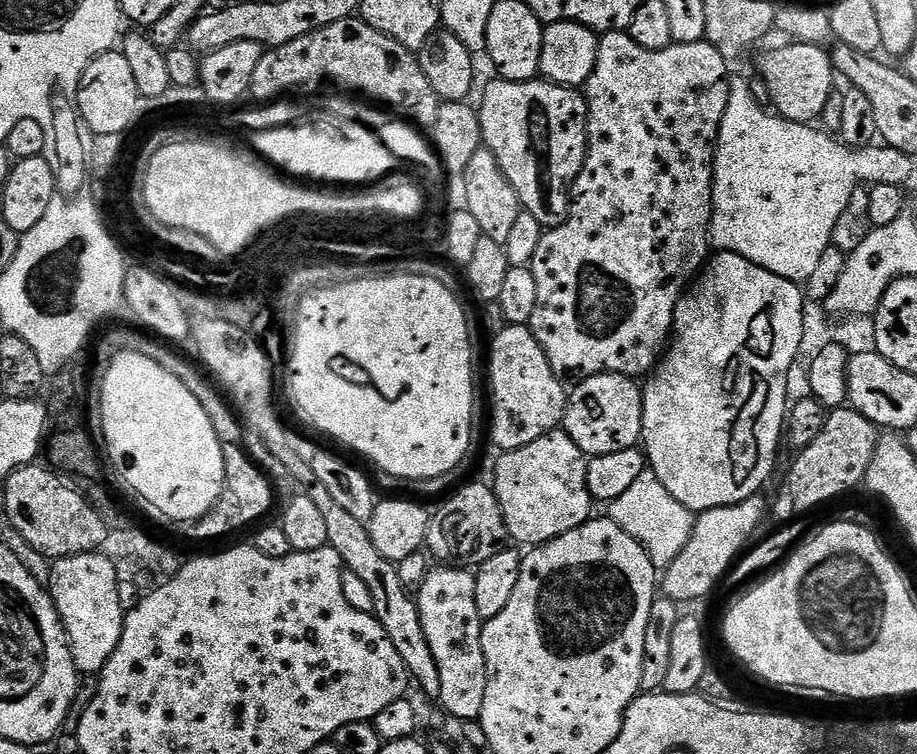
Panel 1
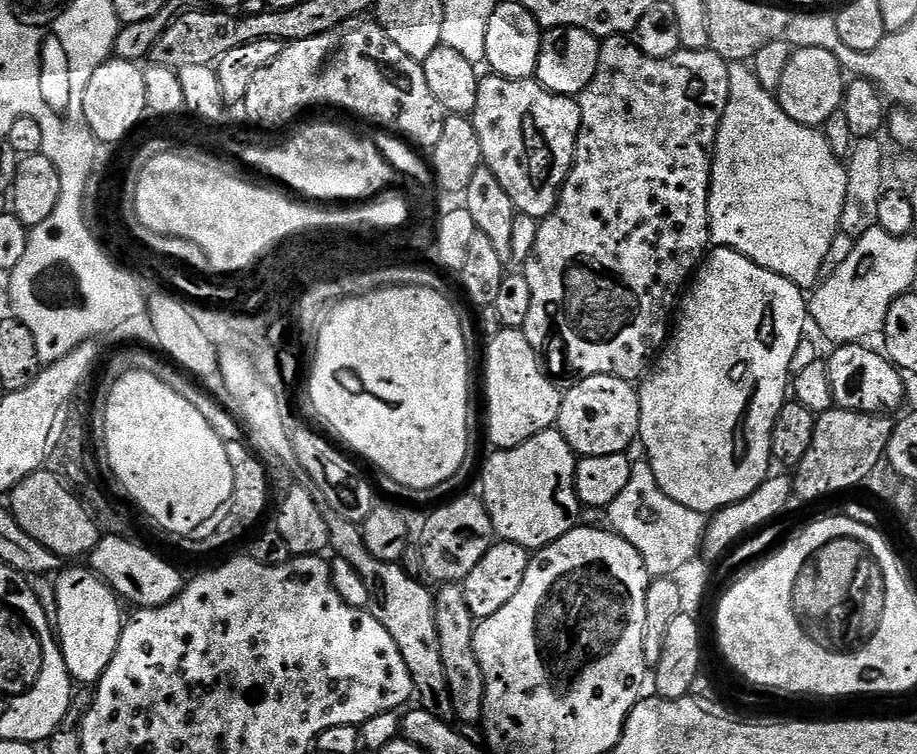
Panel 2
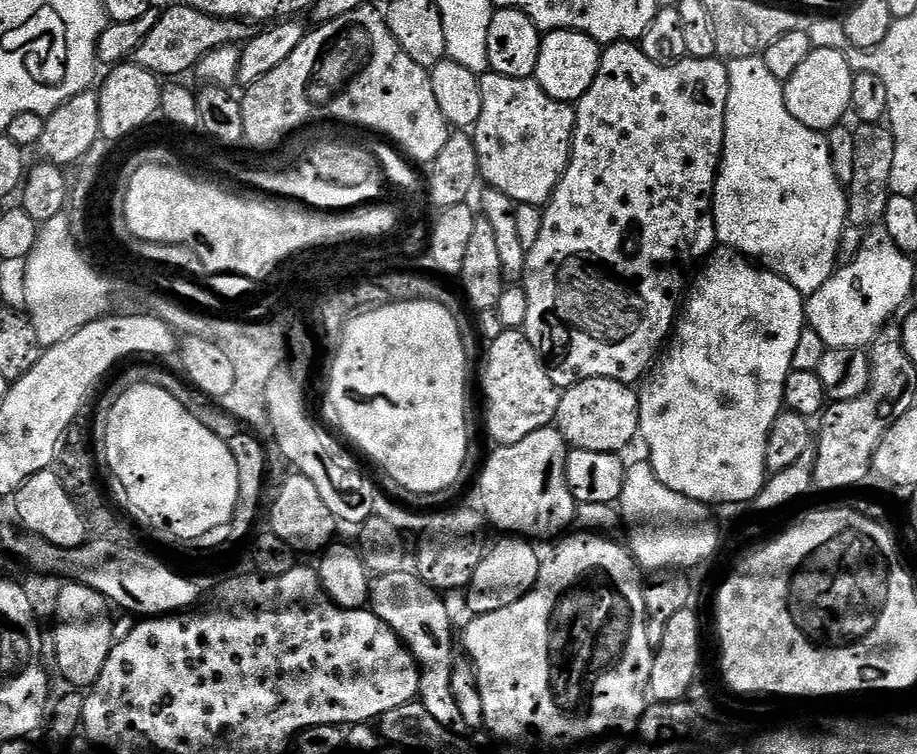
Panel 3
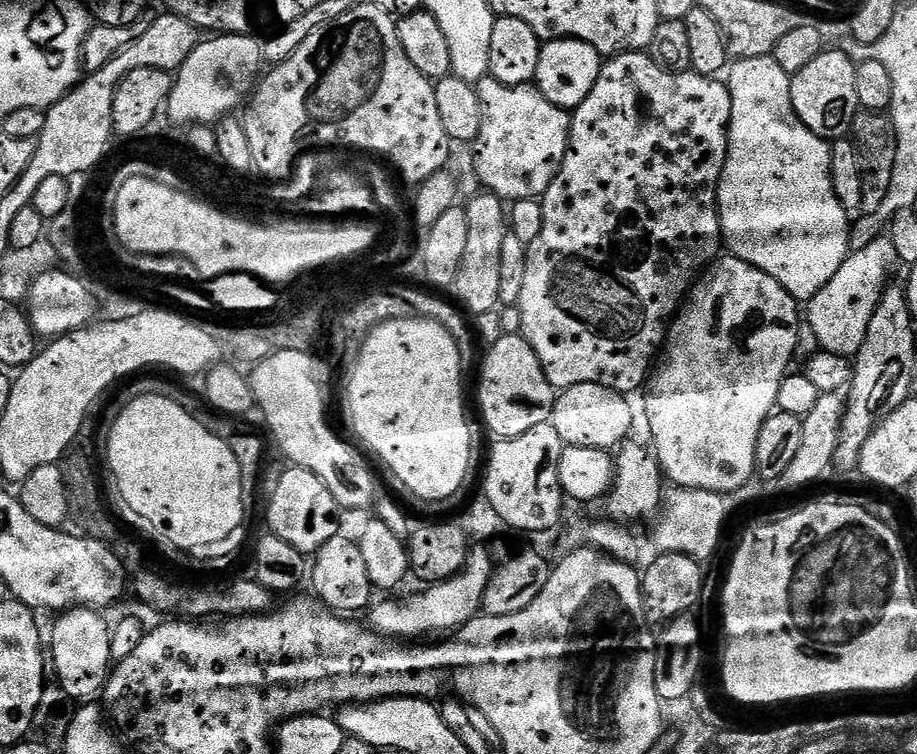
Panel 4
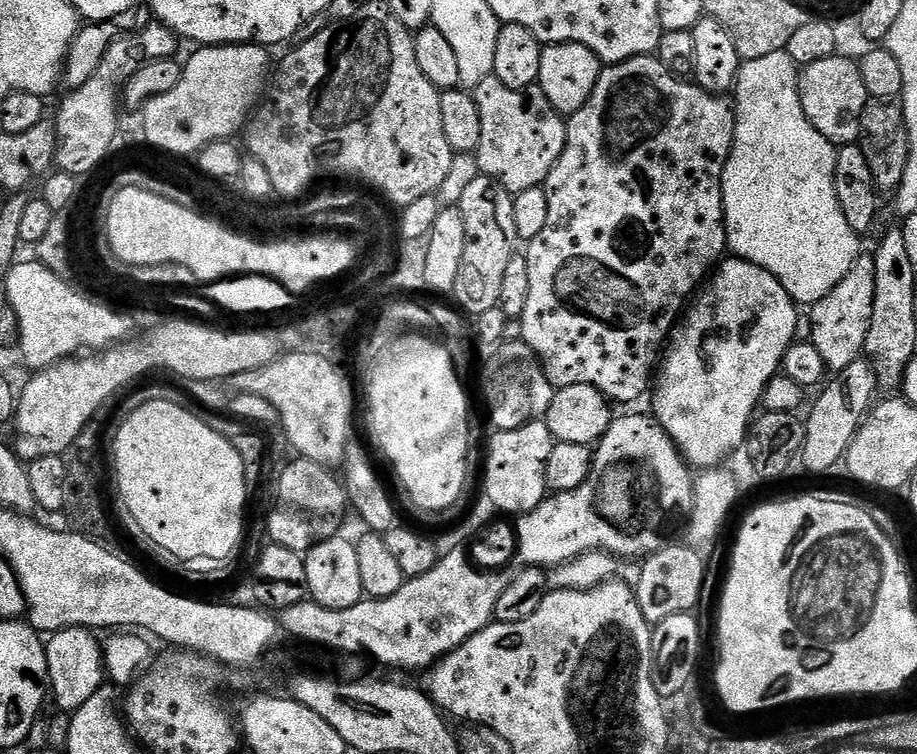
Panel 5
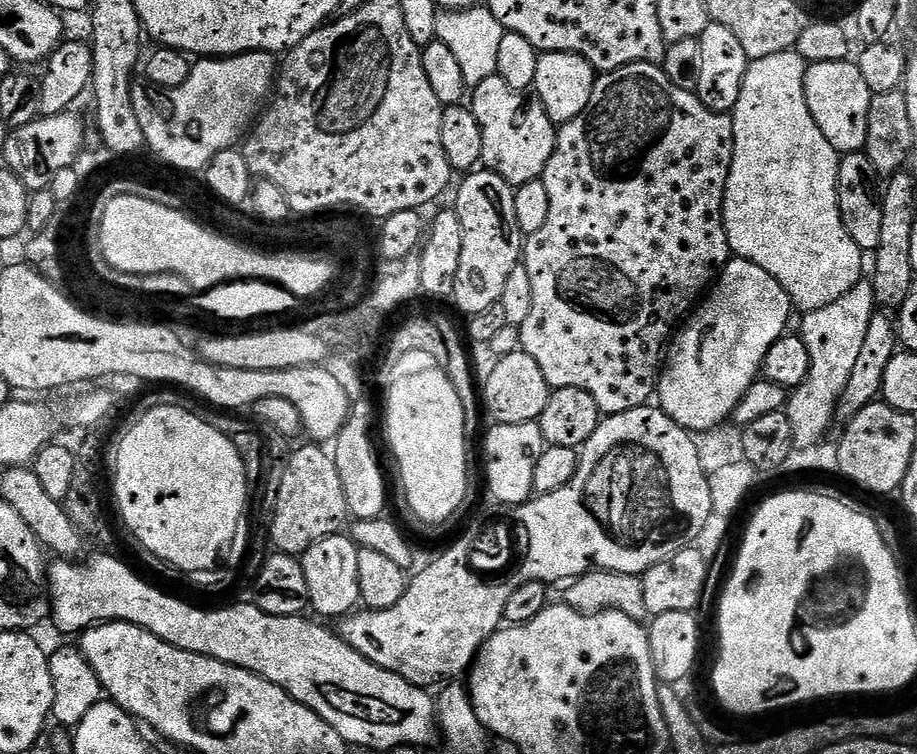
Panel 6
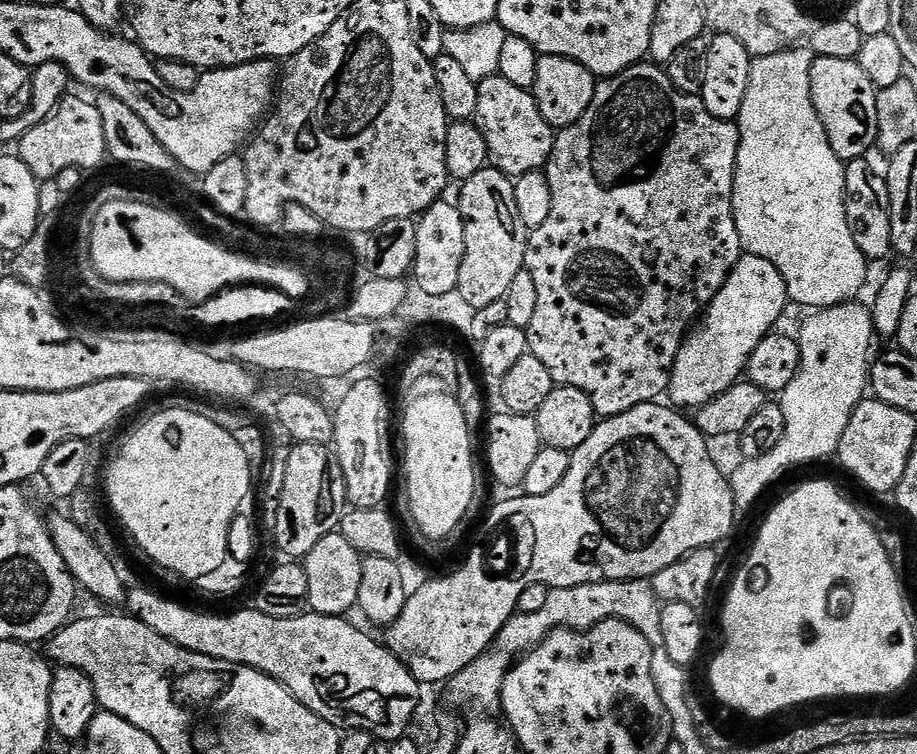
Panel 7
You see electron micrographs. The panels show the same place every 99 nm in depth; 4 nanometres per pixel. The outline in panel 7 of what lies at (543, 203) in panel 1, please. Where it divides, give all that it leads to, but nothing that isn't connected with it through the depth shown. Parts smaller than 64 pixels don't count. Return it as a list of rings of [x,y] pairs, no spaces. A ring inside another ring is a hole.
[[[499,74],[479,81],[478,110],[474,117],[474,123],[477,128],[482,130],[482,138],[486,138],[491,167],[504,172],[509,178],[543,169],[552,156],[552,148],[556,144],[554,130],[548,125],[546,118],[542,118],[542,110],[538,110],[536,97],[529,89],[514,86],[514,82],[506,82],[506,78],[502,78]]]

